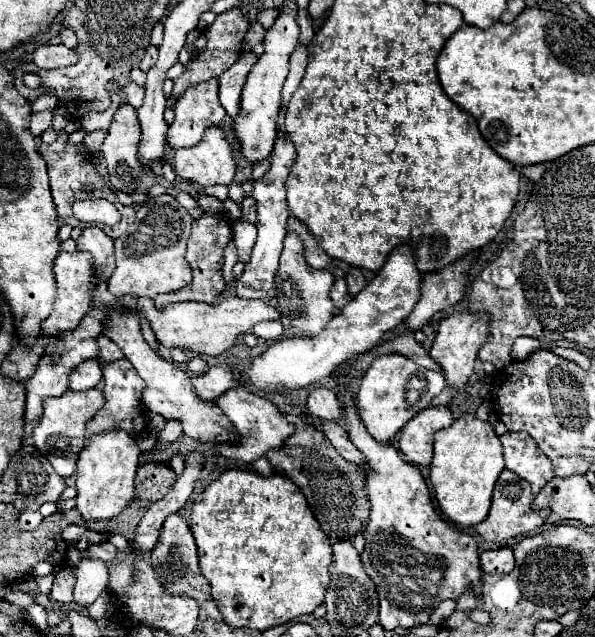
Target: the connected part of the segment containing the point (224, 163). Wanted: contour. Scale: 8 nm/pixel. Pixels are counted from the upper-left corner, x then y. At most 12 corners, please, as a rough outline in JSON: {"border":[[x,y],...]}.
{"border":[[222,126],[174,152],[174,172],[200,186],[236,176],[236,150]]}

